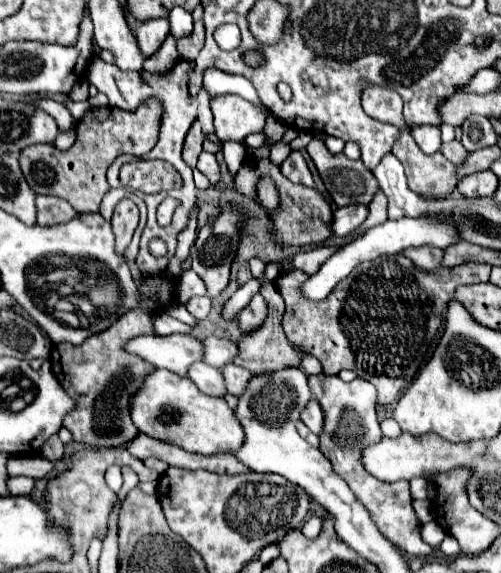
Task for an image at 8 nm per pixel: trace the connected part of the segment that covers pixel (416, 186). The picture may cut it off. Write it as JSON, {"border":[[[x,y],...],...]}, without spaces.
{"border":[[[410,129],[402,131],[402,137],[394,143],[392,153],[404,165],[408,187],[414,193],[426,199],[446,199],[456,189],[456,165],[444,155],[424,155],[416,147]]]}

